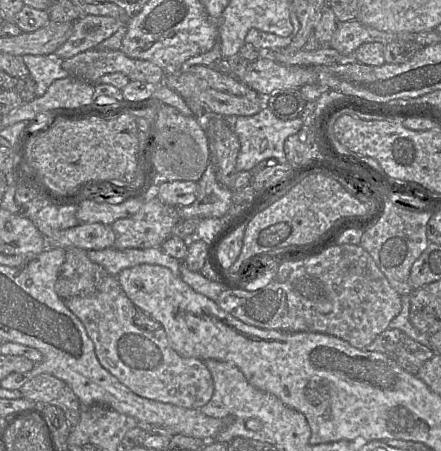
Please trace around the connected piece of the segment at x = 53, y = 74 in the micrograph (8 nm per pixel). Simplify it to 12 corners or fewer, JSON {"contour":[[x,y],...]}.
{"contour":[[23,55],[36,97],[69,76],[53,55]]}

